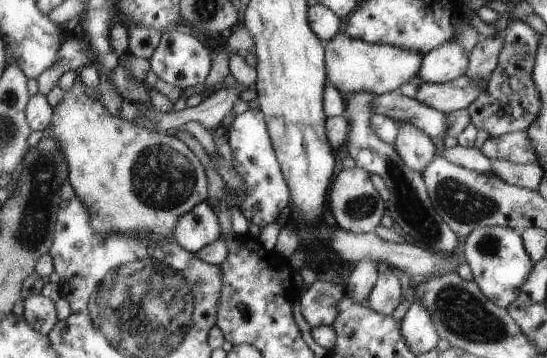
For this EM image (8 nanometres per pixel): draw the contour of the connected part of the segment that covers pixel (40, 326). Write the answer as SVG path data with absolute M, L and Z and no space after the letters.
M44 293L39 294L26 301L24 315L35 329L48 336L59 320L57 302Z

